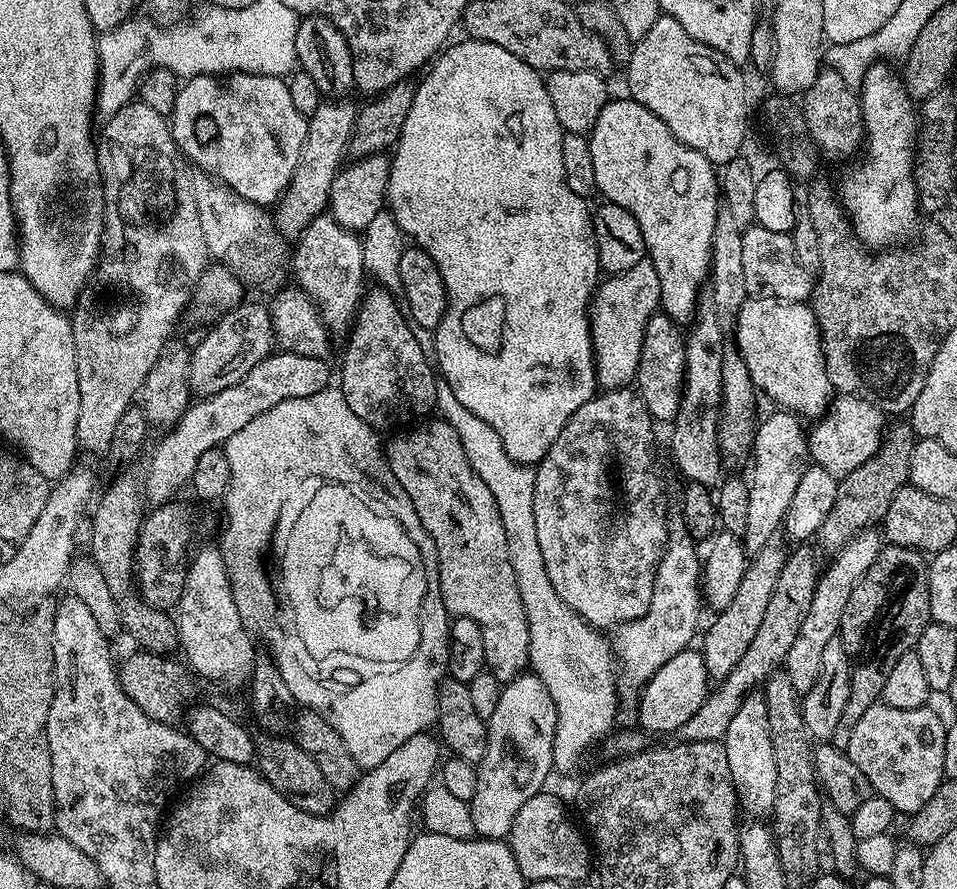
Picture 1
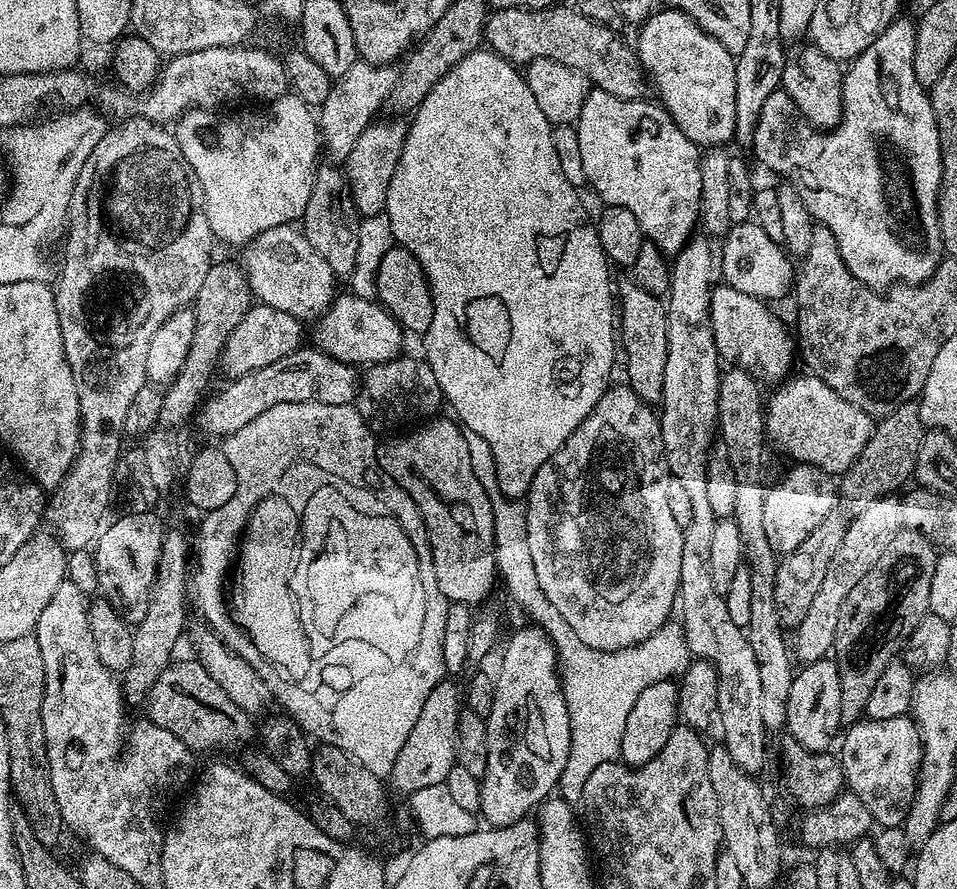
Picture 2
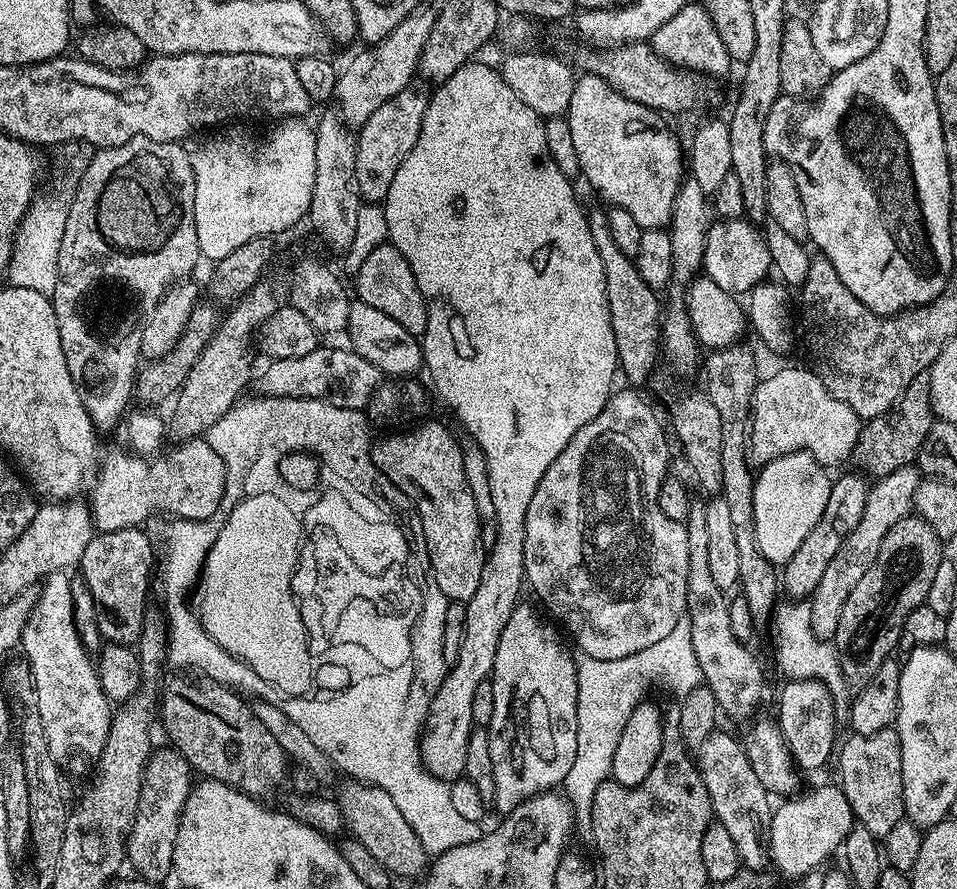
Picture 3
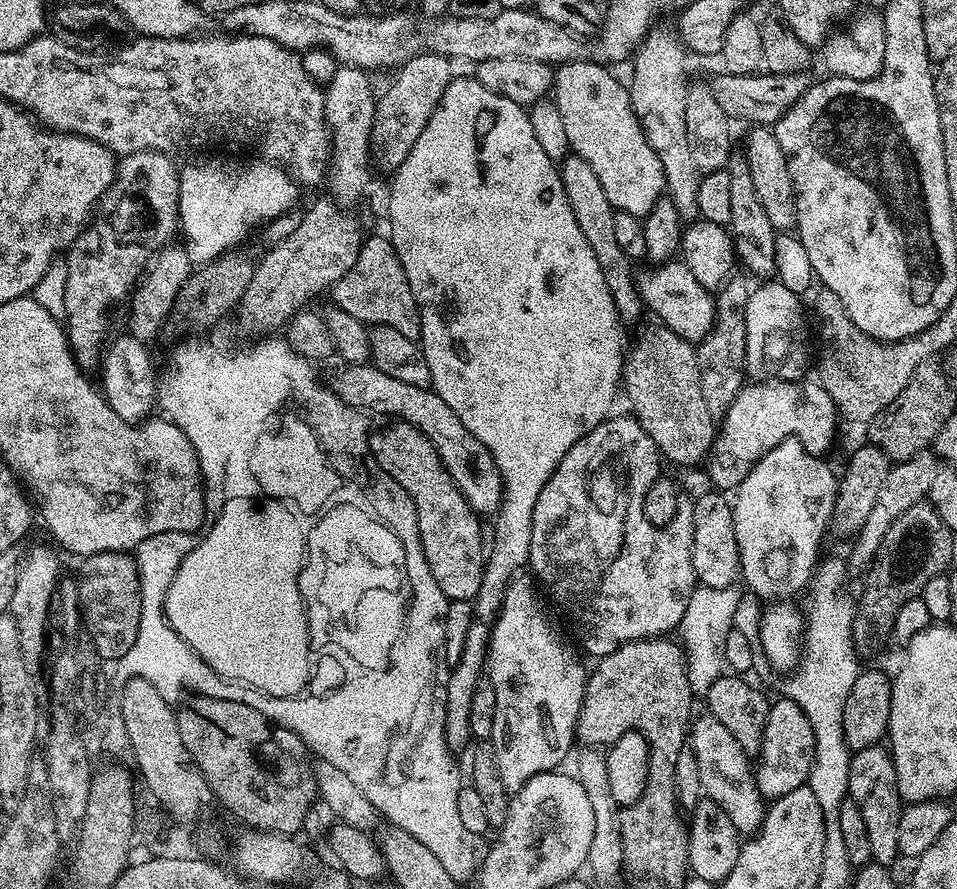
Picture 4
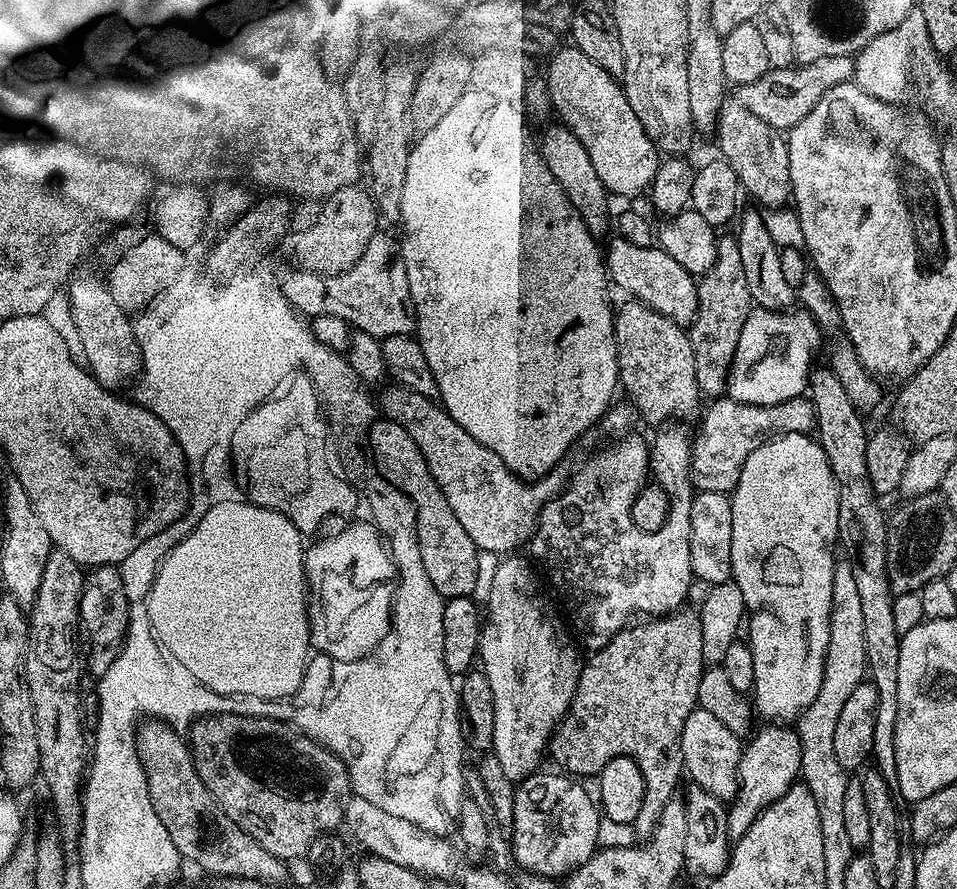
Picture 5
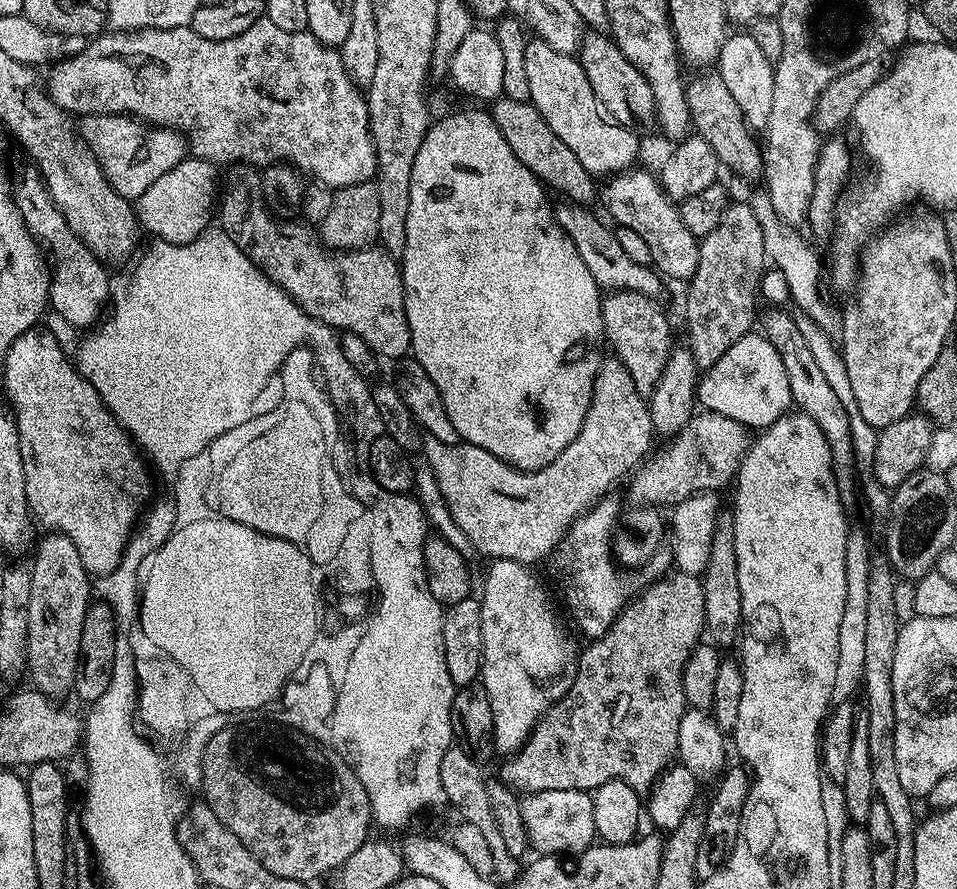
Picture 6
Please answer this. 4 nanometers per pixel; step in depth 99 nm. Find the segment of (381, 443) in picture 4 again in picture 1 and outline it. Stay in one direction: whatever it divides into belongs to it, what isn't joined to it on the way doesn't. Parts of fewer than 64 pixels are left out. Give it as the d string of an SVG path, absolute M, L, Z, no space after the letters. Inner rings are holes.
M437 418L429 419L427 422L421 423L419 425L420 428L417 432L408 432L405 431L403 434L405 436L400 436L397 440L387 441L386 444L386 459L388 462L389 470L396 471L396 477L398 477L398 482L401 483L402 490L406 490L406 494L408 495L408 503L410 505L411 511L418 518L422 518L422 526L430 533L430 535L434 538L434 546L438 550L438 570L440 571L440 597L442 598L442 602L444 603L444 609L447 610L449 617L455 618L457 616L465 616L466 618L474 618L474 622L478 622L479 628L482 629L482 646L486 650L486 658L484 659L484 667L487 671L492 672L494 674L494 678L498 678L501 682L507 682L515 678L515 676L521 675L529 667L528 665L528 651L530 650L530 626L526 626L526 610L522 606L522 597L518 594L518 582L514 582L514 566L510 566L510 554L508 553L508 547L506 546L506 526L504 525L504 519L502 518L502 514L498 510L498 502L494 498L494 494L490 494L490 486L486 486L486 482L482 482L482 478L478 478L478 474L475 470L470 466L470 462L466 458L466 450L464 449L464 441L460 439L460 435L458 434L458 430L454 430L454 426L447 419L444 420L436 420Z

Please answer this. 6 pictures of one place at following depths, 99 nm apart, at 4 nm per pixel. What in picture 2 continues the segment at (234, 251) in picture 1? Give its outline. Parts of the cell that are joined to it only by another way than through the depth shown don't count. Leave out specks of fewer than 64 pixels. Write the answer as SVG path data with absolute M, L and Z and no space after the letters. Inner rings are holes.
M292 224L274 226L249 240L243 245L242 252L244 252L242 267L248 276L248 285L253 297L261 304L274 306L274 310L286 310L286 314L295 316L301 322L306 322L310 316L311 318L323 316L338 295L338 289L336 289L338 282L330 266L326 266L322 254L318 254L314 246L310 246L310 242L304 237L299 227Z

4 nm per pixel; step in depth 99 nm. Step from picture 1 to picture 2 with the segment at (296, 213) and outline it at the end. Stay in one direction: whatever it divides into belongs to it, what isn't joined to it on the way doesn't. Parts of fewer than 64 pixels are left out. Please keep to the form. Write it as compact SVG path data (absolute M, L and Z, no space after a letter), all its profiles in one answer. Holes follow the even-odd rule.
M357 62L333 83L330 95L318 110L322 148L327 155L329 152L333 156L329 156L333 161L347 160L350 150L354 150L354 142L358 142L358 134L362 134L366 126L373 124L378 116L376 111L387 105L397 75L397 69L392 64Z

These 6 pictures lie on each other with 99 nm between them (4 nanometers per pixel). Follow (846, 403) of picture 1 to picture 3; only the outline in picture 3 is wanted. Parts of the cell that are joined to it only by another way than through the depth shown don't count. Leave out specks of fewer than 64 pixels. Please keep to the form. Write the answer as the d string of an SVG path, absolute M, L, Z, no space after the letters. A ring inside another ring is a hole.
M784 368L757 383L750 421L750 456L757 465L791 452L808 452L818 463L833 466L847 461L856 449L862 417L831 396L815 371L805 368Z

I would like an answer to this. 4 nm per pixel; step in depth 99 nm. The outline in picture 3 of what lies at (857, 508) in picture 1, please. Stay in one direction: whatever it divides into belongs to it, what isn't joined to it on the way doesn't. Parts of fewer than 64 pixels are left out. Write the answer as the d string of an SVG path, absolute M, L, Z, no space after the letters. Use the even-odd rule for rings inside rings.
M919 376L910 382L910 386L906 386L900 401L889 412L876 416L861 427L856 449L851 454L851 459L856 460L855 467L865 477L879 478L894 474L894 470L899 468L915 465L916 455L922 442L926 442L933 419L928 377Z

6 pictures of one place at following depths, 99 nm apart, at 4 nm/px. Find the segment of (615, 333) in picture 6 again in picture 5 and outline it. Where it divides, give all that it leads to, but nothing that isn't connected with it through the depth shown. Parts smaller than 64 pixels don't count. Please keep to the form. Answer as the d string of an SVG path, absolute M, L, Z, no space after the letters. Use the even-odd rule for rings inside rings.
M628 302L624 309L615 313L616 321L616 357L618 358L618 381L622 392L632 401L631 407L635 415L640 416L648 424L664 426L669 422L685 422L702 408L702 397L698 390L698 382L694 378L694 350L690 346L687 331L681 325L670 322L668 318L650 310L645 304Z

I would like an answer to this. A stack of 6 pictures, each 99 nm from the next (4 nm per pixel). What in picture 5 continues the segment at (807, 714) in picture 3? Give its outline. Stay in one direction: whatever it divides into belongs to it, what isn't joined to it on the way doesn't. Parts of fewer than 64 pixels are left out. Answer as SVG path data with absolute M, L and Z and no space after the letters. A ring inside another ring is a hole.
M772 722L764 727L768 728L762 729L760 733L757 731L743 745L740 754L740 790L727 805L726 830L729 841L732 842L740 840L742 834L746 834L748 827L755 822L757 814L769 808L778 798L782 798L782 794L790 791L800 776L802 746L799 731L780 722Z

